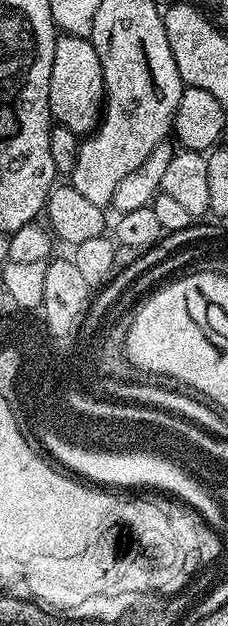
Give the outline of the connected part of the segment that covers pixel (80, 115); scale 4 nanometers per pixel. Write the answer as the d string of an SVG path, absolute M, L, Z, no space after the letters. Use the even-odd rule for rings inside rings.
M61 34L54 45L54 65L50 65L50 113L53 120L84 137L96 130L103 110L102 61L98 61L91 38Z

